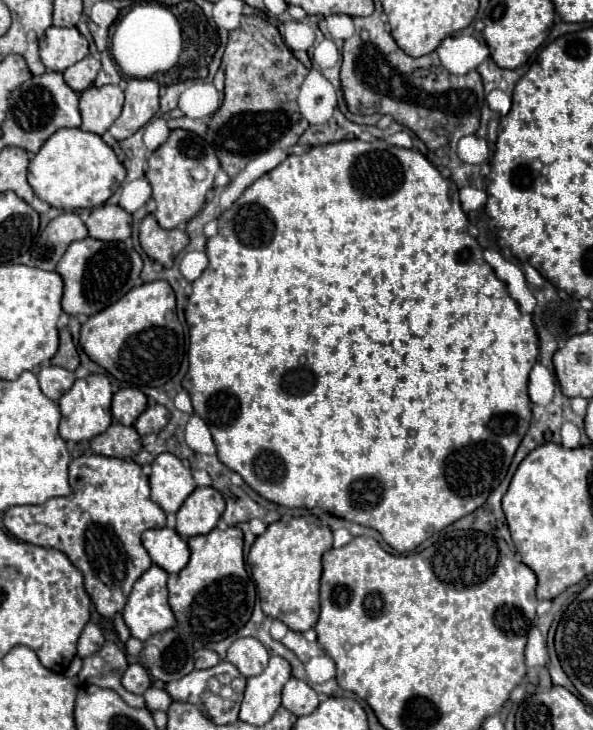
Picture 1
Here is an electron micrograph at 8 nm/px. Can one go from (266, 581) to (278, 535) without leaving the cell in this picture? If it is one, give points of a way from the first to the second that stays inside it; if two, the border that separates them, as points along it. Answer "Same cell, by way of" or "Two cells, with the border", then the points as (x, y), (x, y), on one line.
Same cell, by way of (269, 565)

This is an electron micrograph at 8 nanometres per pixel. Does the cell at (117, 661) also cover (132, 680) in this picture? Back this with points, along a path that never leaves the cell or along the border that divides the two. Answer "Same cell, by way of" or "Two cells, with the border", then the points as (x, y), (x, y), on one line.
Two cells, with the border (131, 660), (131, 663), (129, 664), (127, 671), (123, 674), (121, 682), (122, 685), (129, 692), (132, 692), (134, 695), (141, 696)

